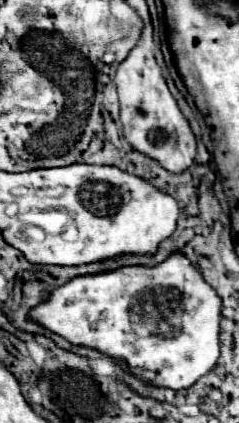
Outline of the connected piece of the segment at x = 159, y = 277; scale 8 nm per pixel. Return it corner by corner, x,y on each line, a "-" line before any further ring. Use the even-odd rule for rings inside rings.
173,254
169,256
163,264
159,266
153,266
153,268
147,268
147,266
127,266
123,270
117,270
117,272
107,272
107,274
95,274
95,276
77,276
73,280
69,280
67,284
55,288
47,300
39,302
35,308
29,310
27,318
31,322
37,322
41,324
45,330
53,332
53,334
59,334
63,336
65,340
69,340
71,344
75,346
85,346
85,348
93,348
113,360
117,360
119,364
123,364
127,368
127,372
131,372
135,378
143,380
145,384
149,386
159,386
159,388
171,388
171,390
185,390
189,386
193,386
203,374
207,374
215,364
217,364
217,358
219,358
219,322
221,322
221,300
217,296
217,292
203,280
203,276
199,274
197,266
185,258
183,254
-
169,290
177,290
177,298
179,300
169,300
167,302
167,292

